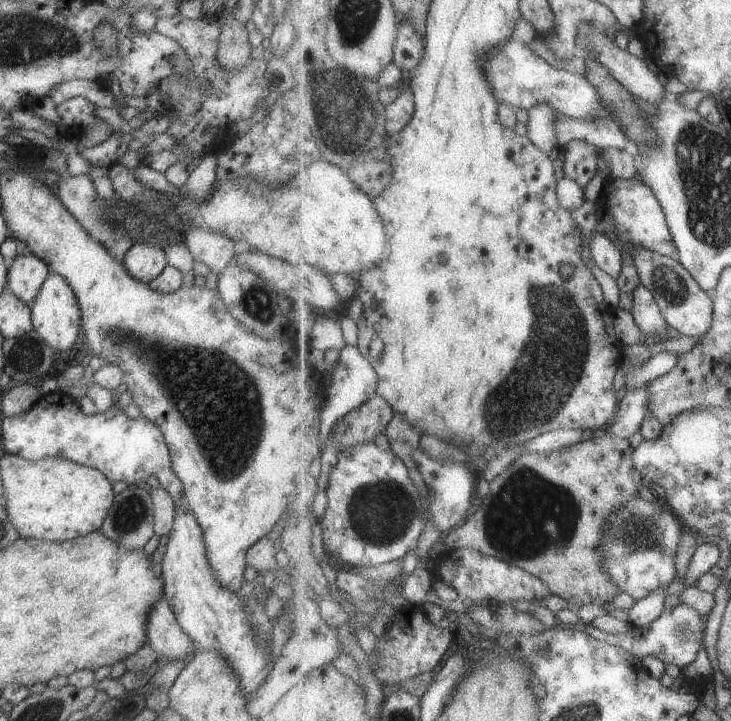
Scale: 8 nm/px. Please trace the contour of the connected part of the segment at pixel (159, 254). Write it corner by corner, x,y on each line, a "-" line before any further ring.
147,242
133,243
121,258
125,270
139,282
147,284
167,265
161,247

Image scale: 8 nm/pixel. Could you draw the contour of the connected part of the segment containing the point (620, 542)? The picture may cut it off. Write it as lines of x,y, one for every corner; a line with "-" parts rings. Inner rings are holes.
639,496
631,497
611,513
604,532
606,569
622,592
629,593
636,601
678,580
676,554
683,522
664,501
657,505

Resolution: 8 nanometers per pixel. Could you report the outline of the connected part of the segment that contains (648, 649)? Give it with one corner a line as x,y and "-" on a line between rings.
679,603
670,611
663,611
663,614
657,620
648,624
645,628
633,627
631,631
627,630
624,633
608,634
590,624
583,626
583,629
600,641
623,647
639,658
645,658
645,656
651,654
659,657
665,665
675,664
679,669
685,668
685,666
689,666
691,662
697,660
697,652
702,649
702,646
705,646
705,642
703,642
704,628
703,616
686,603

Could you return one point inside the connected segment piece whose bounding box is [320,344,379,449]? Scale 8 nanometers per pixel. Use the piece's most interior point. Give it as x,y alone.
354,381

